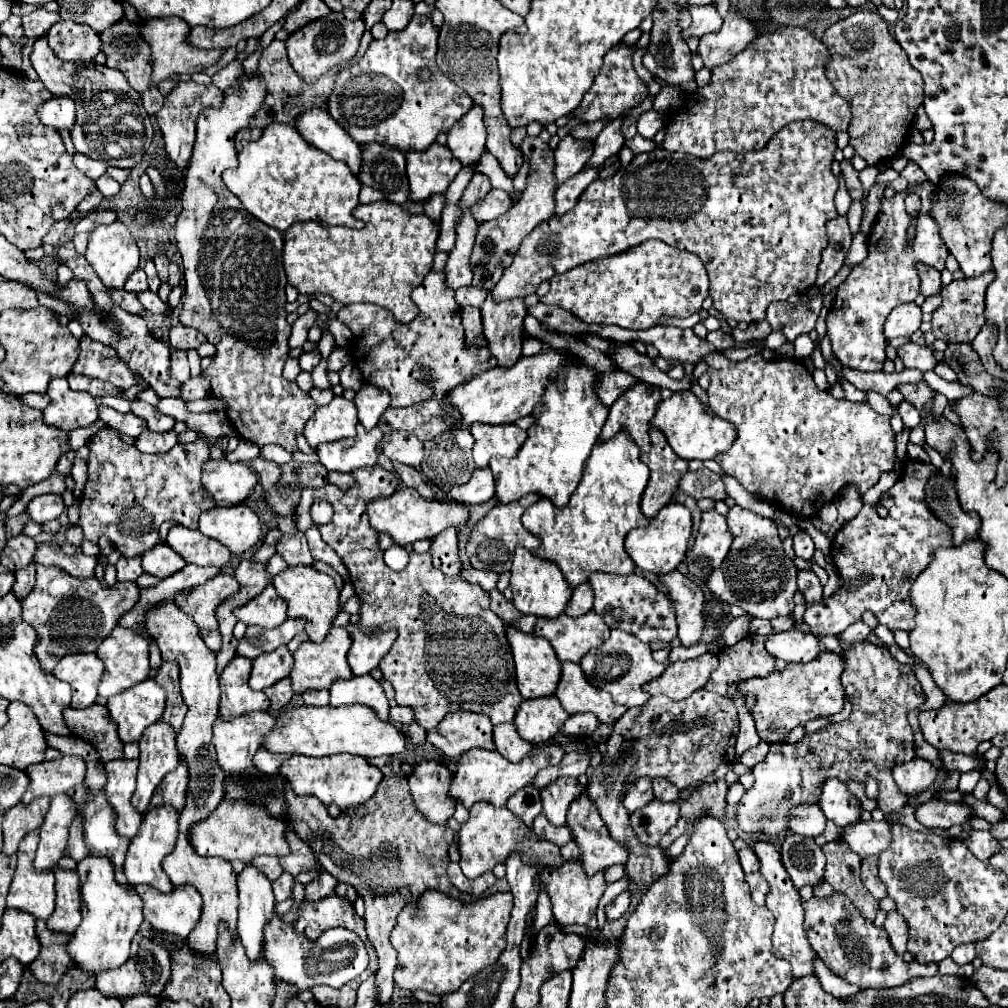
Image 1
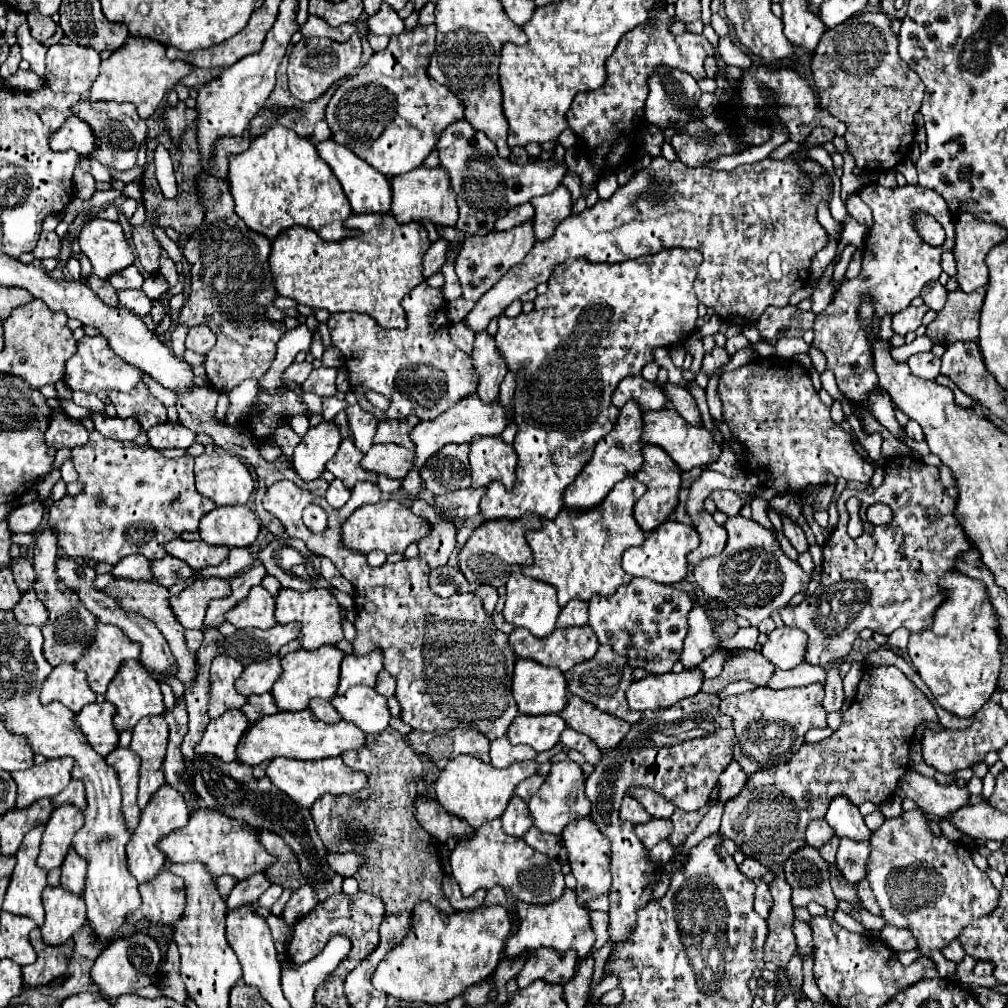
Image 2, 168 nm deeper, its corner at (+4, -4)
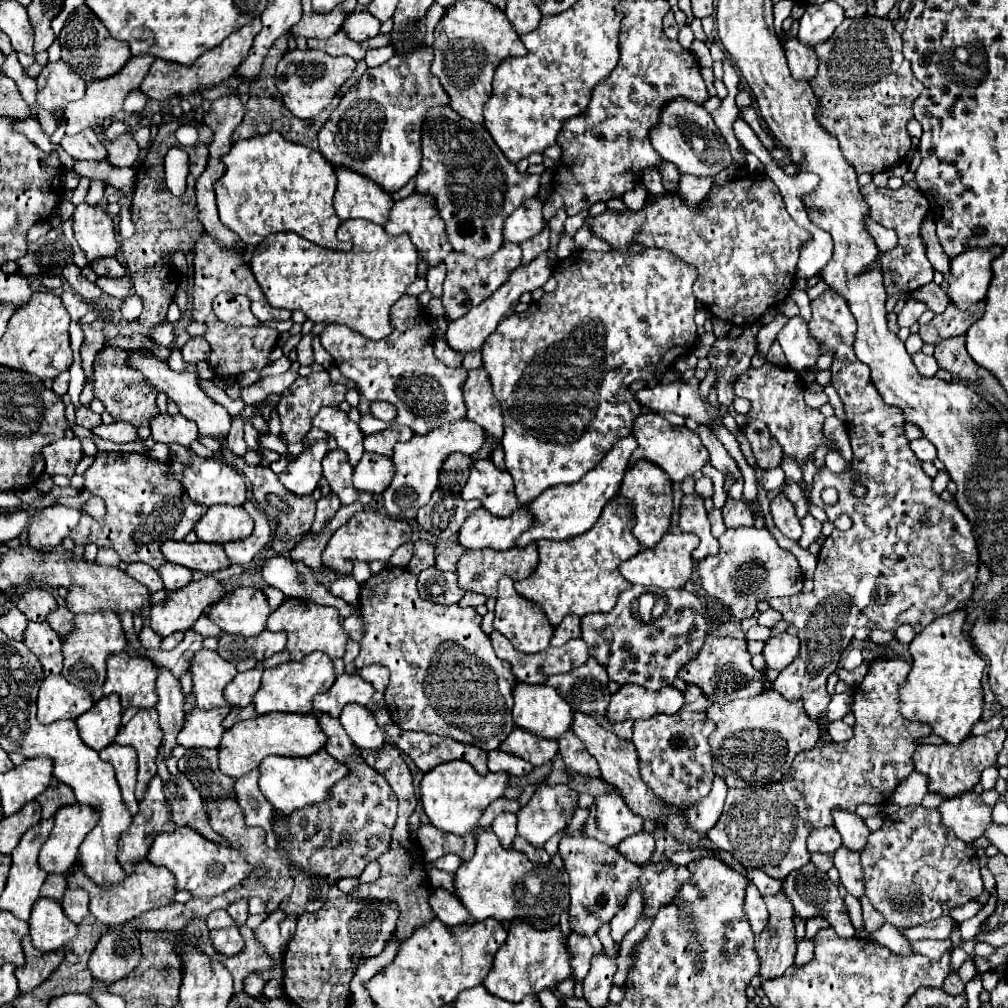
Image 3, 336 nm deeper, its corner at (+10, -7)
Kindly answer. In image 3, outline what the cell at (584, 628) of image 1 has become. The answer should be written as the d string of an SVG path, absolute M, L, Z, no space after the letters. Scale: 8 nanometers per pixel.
M499 631L491 633L491 643L493 643L493 649L495 649L497 657L503 659L503 661L509 661L511 667L513 667L513 675L519 681L525 681L525 683L545 683L551 675L573 671L573 669L585 665L587 659L589 659L589 649L587 649L587 643L583 639L571 639L569 643L565 643L561 647L547 647L541 653L523 653L523 651L517 651L509 643L509 639L505 639L505 635L501 635Z

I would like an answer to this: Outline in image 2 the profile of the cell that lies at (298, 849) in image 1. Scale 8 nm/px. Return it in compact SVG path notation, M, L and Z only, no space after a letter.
M255 828L259 832L259 842L265 846L269 854L277 858L277 862L267 870L267 880L271 884L279 884L283 888L297 890L301 886L301 870L295 860L295 854L283 844L281 836L275 836L275 832L269 832L267 828Z

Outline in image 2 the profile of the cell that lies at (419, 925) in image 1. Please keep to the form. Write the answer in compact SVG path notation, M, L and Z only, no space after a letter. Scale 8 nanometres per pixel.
M421 902L415 906L407 940L379 962L371 984L397 1000L445 1004L493 974L509 932L511 918L501 906L481 906L475 912L443 914L429 902Z

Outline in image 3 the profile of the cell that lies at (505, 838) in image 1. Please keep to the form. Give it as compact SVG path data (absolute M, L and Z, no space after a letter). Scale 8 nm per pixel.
M493 829L477 833L477 851L473 859L463 861L455 871L455 893L475 921L487 917L523 919L539 929L551 929L559 923L561 911L569 905L569 875L553 863L535 865L521 851L501 847Z

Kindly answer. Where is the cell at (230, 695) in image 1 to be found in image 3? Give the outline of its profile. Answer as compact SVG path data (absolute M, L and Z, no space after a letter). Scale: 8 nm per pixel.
M201 649L195 653L189 671L193 675L193 691L197 707L207 711L213 707L229 705L223 697L223 689L237 675L233 663L225 661L217 651Z

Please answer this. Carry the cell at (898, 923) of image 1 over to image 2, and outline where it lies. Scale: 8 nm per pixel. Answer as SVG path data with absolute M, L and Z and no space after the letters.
M885 926L881 932L879 932L881 940L895 952L907 952L907 950L915 950L917 948L917 940L911 932L903 930L903 928L891 928L891 926Z

